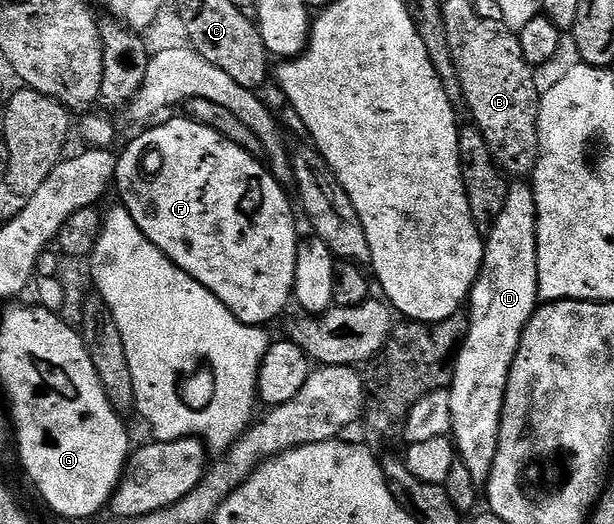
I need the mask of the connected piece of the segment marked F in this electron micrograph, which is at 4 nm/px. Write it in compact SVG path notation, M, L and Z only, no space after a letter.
M182 117L182 119L170 119L159 127L150 127L143 135L136 136L123 151L120 151L113 181L113 186L116 191L118 187L118 195L122 198L119 199L121 206L126 208L132 221L136 221L140 233L144 233L144 237L148 237L148 241L152 241L152 245L160 248L179 269L209 289L239 321L253 327L267 325L266 323L272 322L286 306L291 306L296 277L296 253L300 242L298 227L294 224L294 211L290 208L290 199L286 196L285 189L282 188L285 186L275 179L261 162L260 164L258 162L255 156L240 149L240 145L232 145L232 141L220 137L216 129L208 129L189 117Z

